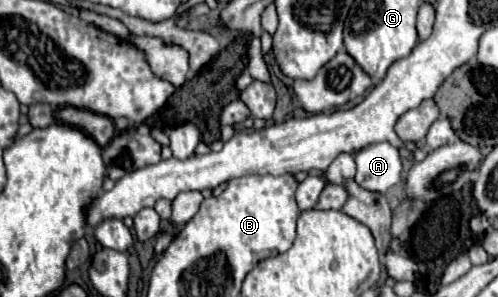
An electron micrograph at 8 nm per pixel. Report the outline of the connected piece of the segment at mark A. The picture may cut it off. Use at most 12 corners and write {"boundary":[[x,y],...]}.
{"boundary":[[388,141],[356,155],[354,181],[388,193],[402,181],[402,159]]}

